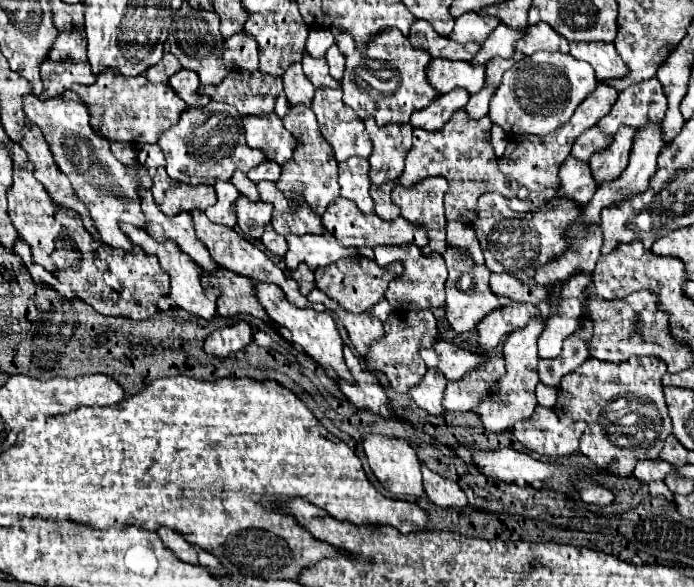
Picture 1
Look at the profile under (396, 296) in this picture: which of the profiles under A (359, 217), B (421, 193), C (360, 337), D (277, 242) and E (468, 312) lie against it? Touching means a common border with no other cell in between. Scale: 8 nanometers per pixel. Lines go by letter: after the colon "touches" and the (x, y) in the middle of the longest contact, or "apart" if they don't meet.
A: touches (398, 245)
B: touches (430, 253)
C: apart
D: apart
E: touches (445, 280)

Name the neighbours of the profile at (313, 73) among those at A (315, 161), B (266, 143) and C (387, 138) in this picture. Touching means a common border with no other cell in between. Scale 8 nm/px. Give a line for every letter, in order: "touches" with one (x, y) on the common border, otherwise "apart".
A: apart
B: apart
C: apart

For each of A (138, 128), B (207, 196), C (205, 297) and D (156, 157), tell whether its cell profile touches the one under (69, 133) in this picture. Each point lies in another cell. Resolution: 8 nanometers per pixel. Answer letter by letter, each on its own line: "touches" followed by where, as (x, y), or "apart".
A: touches (91, 126)
B: touches (152, 181)
C: touches (132, 226)
D: touches (144, 167)

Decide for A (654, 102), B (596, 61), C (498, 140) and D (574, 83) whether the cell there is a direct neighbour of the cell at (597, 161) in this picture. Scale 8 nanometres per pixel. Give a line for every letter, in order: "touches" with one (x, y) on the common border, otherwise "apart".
A: touches (623, 126)
B: apart
C: apart
D: apart

